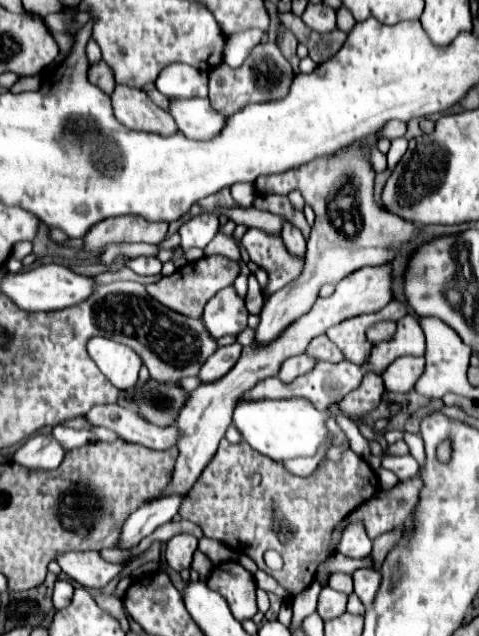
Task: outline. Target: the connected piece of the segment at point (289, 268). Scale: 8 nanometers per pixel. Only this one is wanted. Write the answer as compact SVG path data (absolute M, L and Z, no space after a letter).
M249 228L247 234L241 238L241 242L247 248L251 260L261 268L265 268L269 274L269 286L265 290L265 296L281 290L301 274L303 260L293 258L285 250L281 236L267 234L259 228Z

